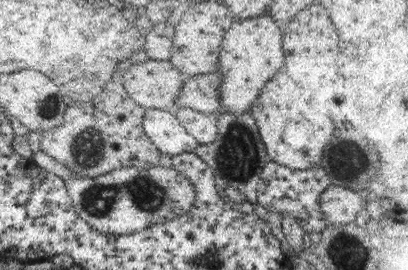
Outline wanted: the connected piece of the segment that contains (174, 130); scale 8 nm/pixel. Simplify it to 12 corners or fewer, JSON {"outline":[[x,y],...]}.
{"outline":[[148,109],[143,129],[163,154],[195,152],[201,139],[171,109]]}

